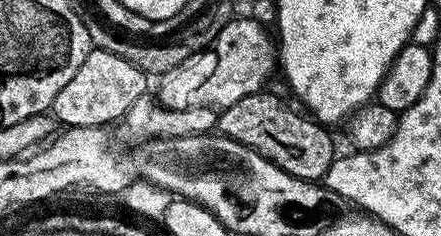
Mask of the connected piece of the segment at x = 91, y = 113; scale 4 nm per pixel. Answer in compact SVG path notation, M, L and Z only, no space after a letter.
M93 49L81 61L81 69L73 73L73 78L61 93L57 93L51 102L50 110L54 118L64 128L68 127L102 127L107 123L122 120L127 111L148 90L148 76L141 69L129 65L125 57L117 57L117 53L109 53L102 49Z

